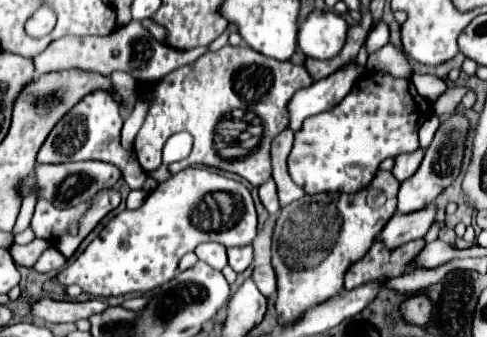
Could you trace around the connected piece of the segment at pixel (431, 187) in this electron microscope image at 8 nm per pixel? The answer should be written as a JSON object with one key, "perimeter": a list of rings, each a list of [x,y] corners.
{"perimeter":[[[453,112],[451,116],[441,118],[441,124],[439,124],[439,128],[435,132],[435,138],[433,138],[431,146],[425,150],[425,158],[423,158],[419,170],[411,178],[407,178],[401,184],[401,188],[399,188],[399,204],[397,204],[397,210],[401,214],[407,214],[407,212],[415,212],[415,210],[425,208],[447,186],[451,186],[455,182],[455,178],[461,172],[461,162],[463,162],[463,154],[465,154],[467,132],[469,132],[469,118],[463,112]]]}

